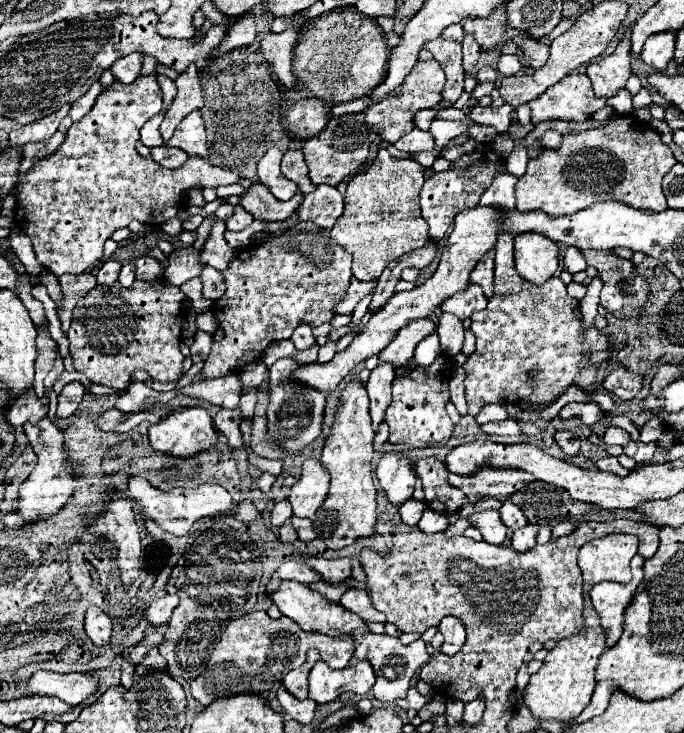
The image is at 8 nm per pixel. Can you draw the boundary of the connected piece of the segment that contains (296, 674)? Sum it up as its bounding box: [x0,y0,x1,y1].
[283,650,319,700]

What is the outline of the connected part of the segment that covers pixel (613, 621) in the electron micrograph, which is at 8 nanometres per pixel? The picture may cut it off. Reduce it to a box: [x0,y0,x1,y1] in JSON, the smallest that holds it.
[591,556,643,648]

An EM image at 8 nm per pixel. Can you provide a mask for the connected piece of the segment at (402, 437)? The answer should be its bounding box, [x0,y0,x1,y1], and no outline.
[385,354,453,448]

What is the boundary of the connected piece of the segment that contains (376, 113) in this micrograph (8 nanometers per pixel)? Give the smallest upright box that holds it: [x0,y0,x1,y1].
[301,60,445,186]

